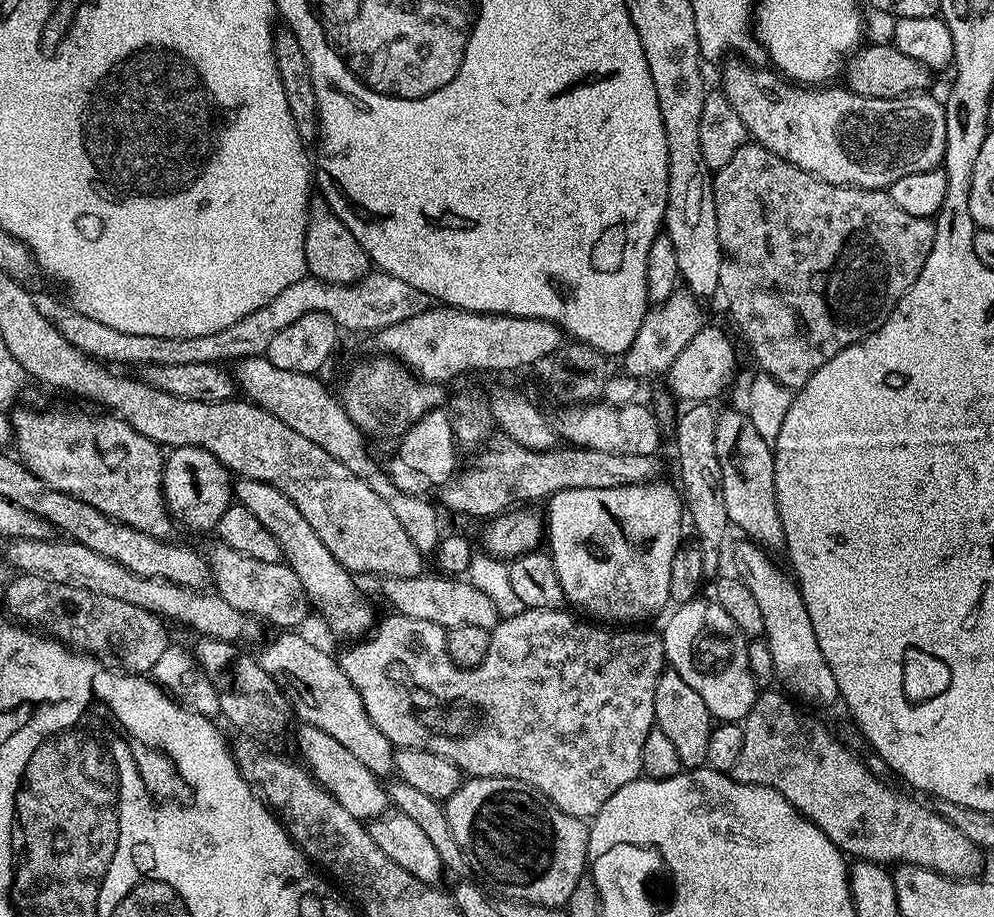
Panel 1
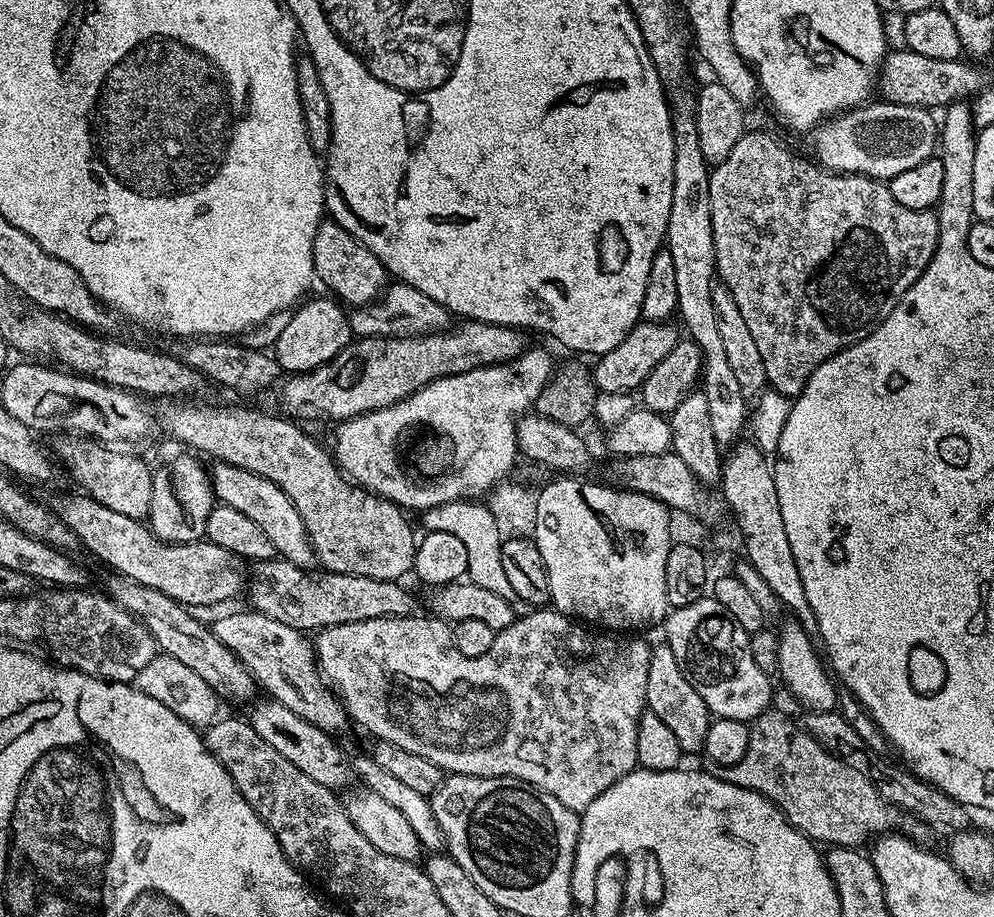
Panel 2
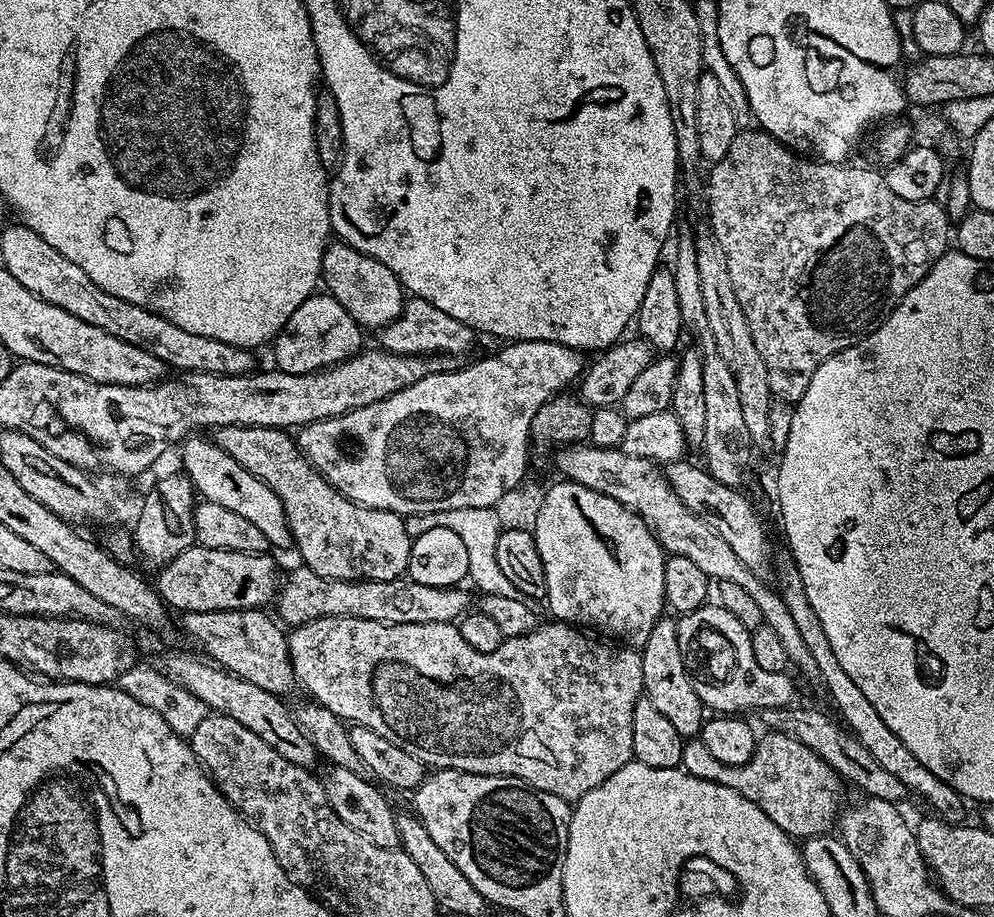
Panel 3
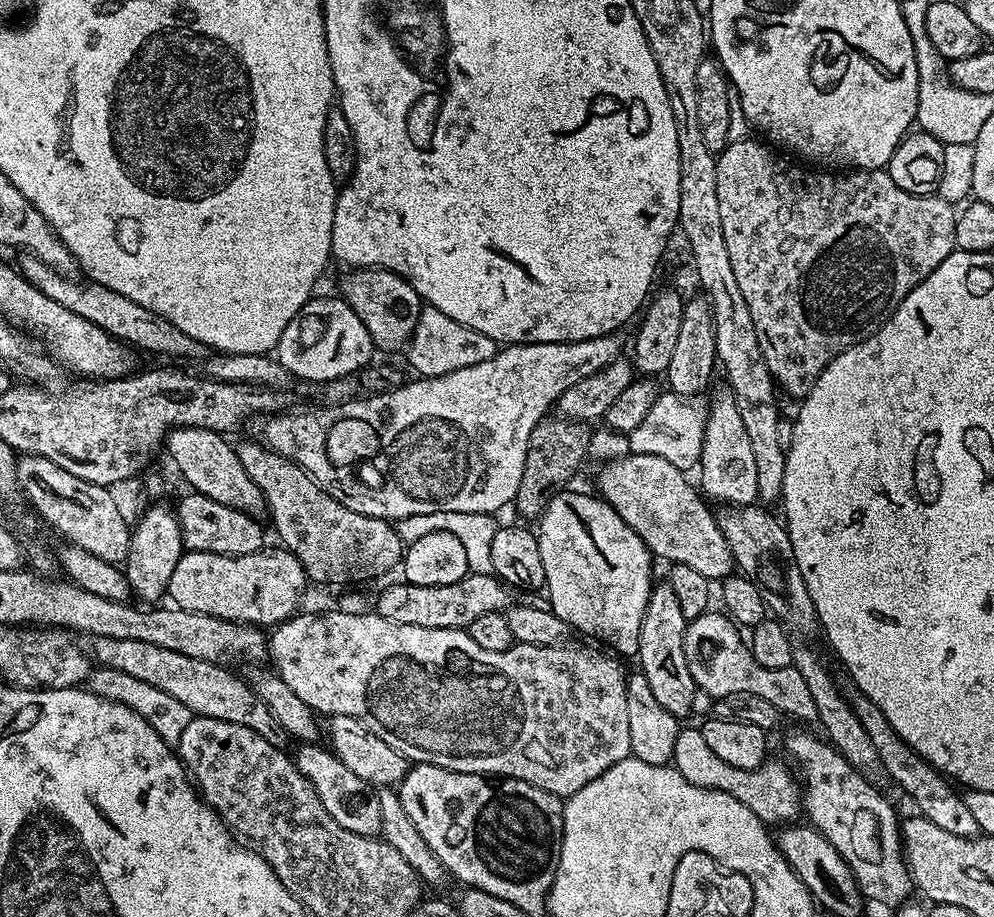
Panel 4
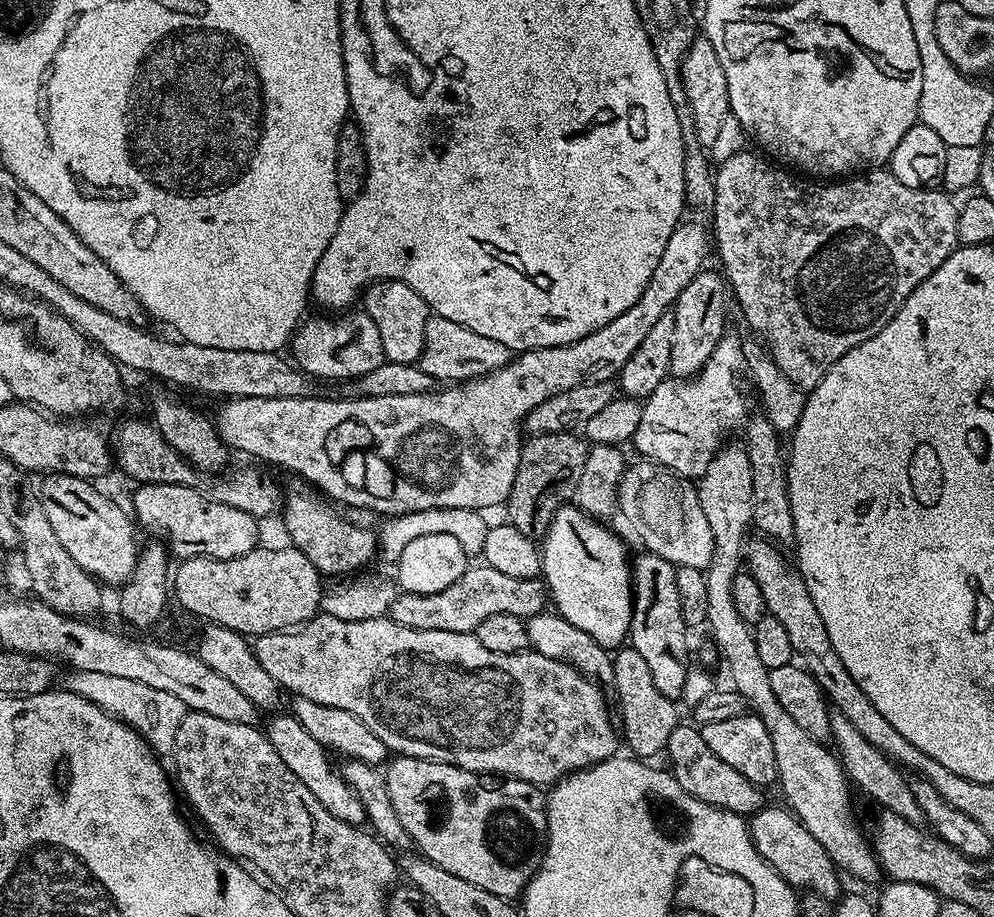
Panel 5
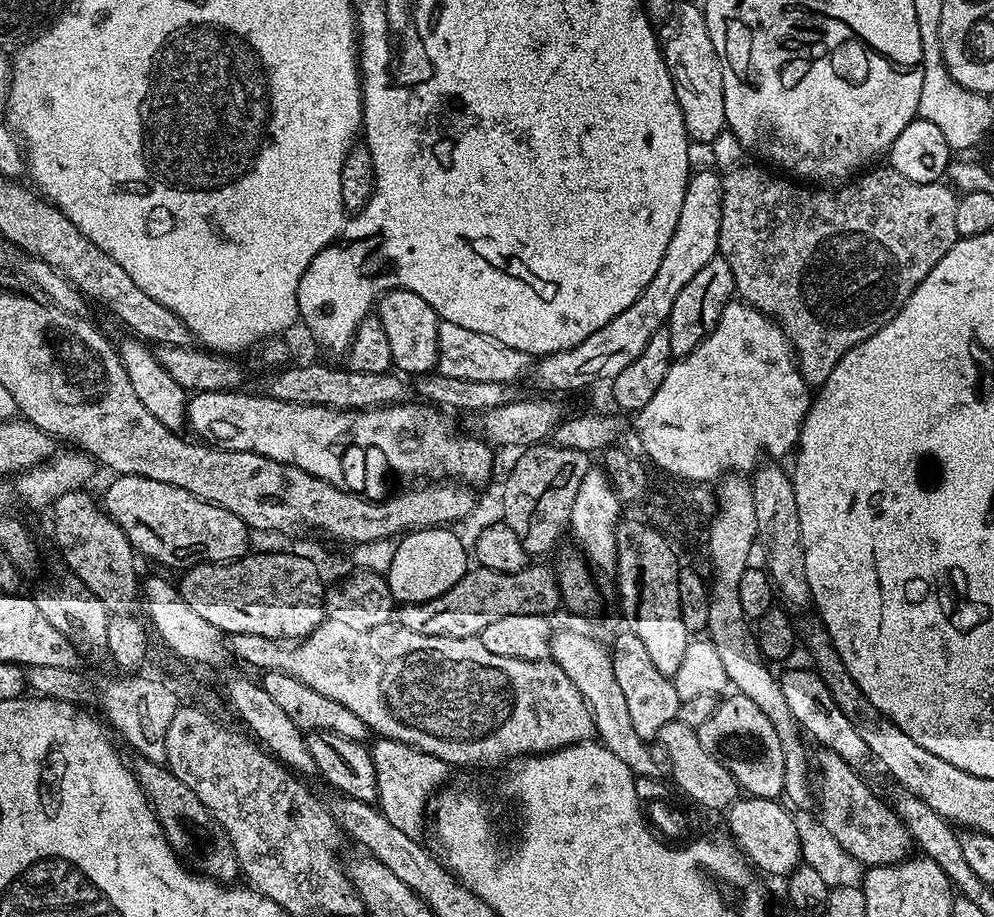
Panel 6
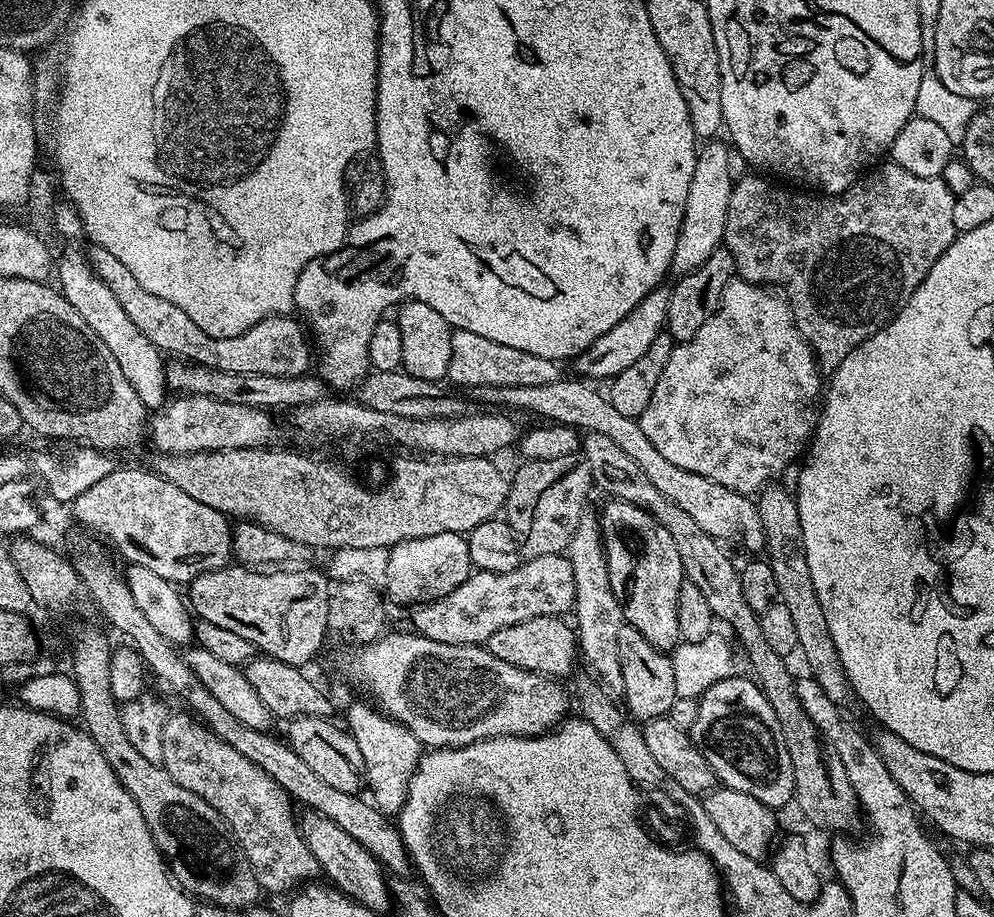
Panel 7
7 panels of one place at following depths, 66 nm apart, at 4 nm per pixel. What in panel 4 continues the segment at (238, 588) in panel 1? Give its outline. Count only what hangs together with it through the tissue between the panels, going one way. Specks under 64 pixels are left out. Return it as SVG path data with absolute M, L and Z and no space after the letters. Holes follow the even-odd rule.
M477 572L467 574L460 581L452 582L450 585L422 586L407 582L400 584L388 584L380 592L376 600L374 611L376 615L386 618L392 624L402 626L430 626L431 628L463 628L465 630L474 622L474 618L480 617L487 612L504 612L509 607L509 589L495 575L483 576Z

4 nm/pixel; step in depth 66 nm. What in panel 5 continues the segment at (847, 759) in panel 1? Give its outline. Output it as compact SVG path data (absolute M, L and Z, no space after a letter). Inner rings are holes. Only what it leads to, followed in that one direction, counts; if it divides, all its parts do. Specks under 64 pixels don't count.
M677 723L674 734L670 734L670 742L666 749L666 757L668 756L669 762L672 763L670 771L678 786L682 786L682 790L696 800L715 808L737 812L745 818L765 807L766 800L760 793L763 791L757 785L751 784L742 774L738 774L734 766L726 766L726 762L722 762L722 758L718 758L718 754L714 754L714 750L706 746L706 738L702 738L700 728L688 724Z

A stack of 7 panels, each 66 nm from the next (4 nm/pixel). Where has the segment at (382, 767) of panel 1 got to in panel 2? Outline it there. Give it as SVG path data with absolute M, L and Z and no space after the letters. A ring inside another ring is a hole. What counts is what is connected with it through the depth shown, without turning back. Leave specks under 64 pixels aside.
M255 610L248 612L228 612L216 621L211 621L213 634L230 649L250 670L261 689L264 688L271 699L282 702L286 710L294 710L298 718L306 718L324 732L339 733L339 728L350 724L350 717L335 692L320 674L316 663L314 644L305 633L294 630L294 626L285 626L283 622L274 622L266 614Z

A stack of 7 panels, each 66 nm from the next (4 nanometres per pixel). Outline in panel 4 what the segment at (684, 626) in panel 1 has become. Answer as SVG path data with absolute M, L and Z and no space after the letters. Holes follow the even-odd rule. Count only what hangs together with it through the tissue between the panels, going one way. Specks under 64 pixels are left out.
M709 610L698 618L687 621L684 629L684 653L686 666L694 678L697 689L713 698L738 694L750 694L766 698L785 717L793 716L796 720L816 720L814 698L806 690L806 678L798 674L794 667L782 670L766 670L758 666L752 657L752 649L738 633L737 625L723 611Z

